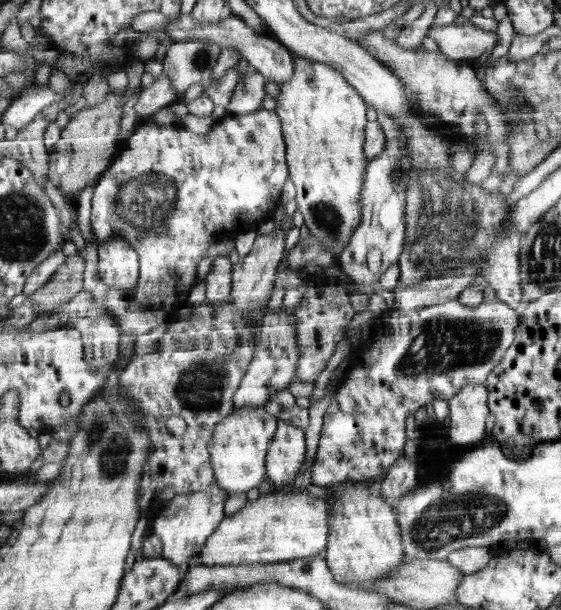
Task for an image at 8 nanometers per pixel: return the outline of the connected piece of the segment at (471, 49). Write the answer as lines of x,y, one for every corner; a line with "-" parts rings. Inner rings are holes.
450,23
430,29
433,44
450,59
465,62
466,59
483,58
498,46
500,36
496,32
471,23

